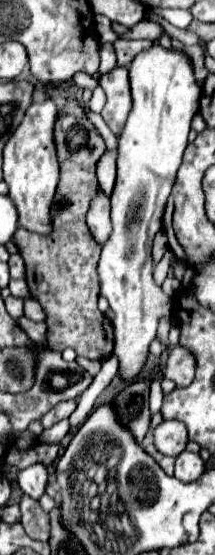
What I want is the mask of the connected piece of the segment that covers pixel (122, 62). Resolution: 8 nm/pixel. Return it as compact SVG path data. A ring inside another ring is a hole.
M117 39L113 43L115 53L117 56L117 66L128 67L131 63L131 59L135 59L137 53L153 47L151 41L143 39L143 41L127 41L127 39Z

